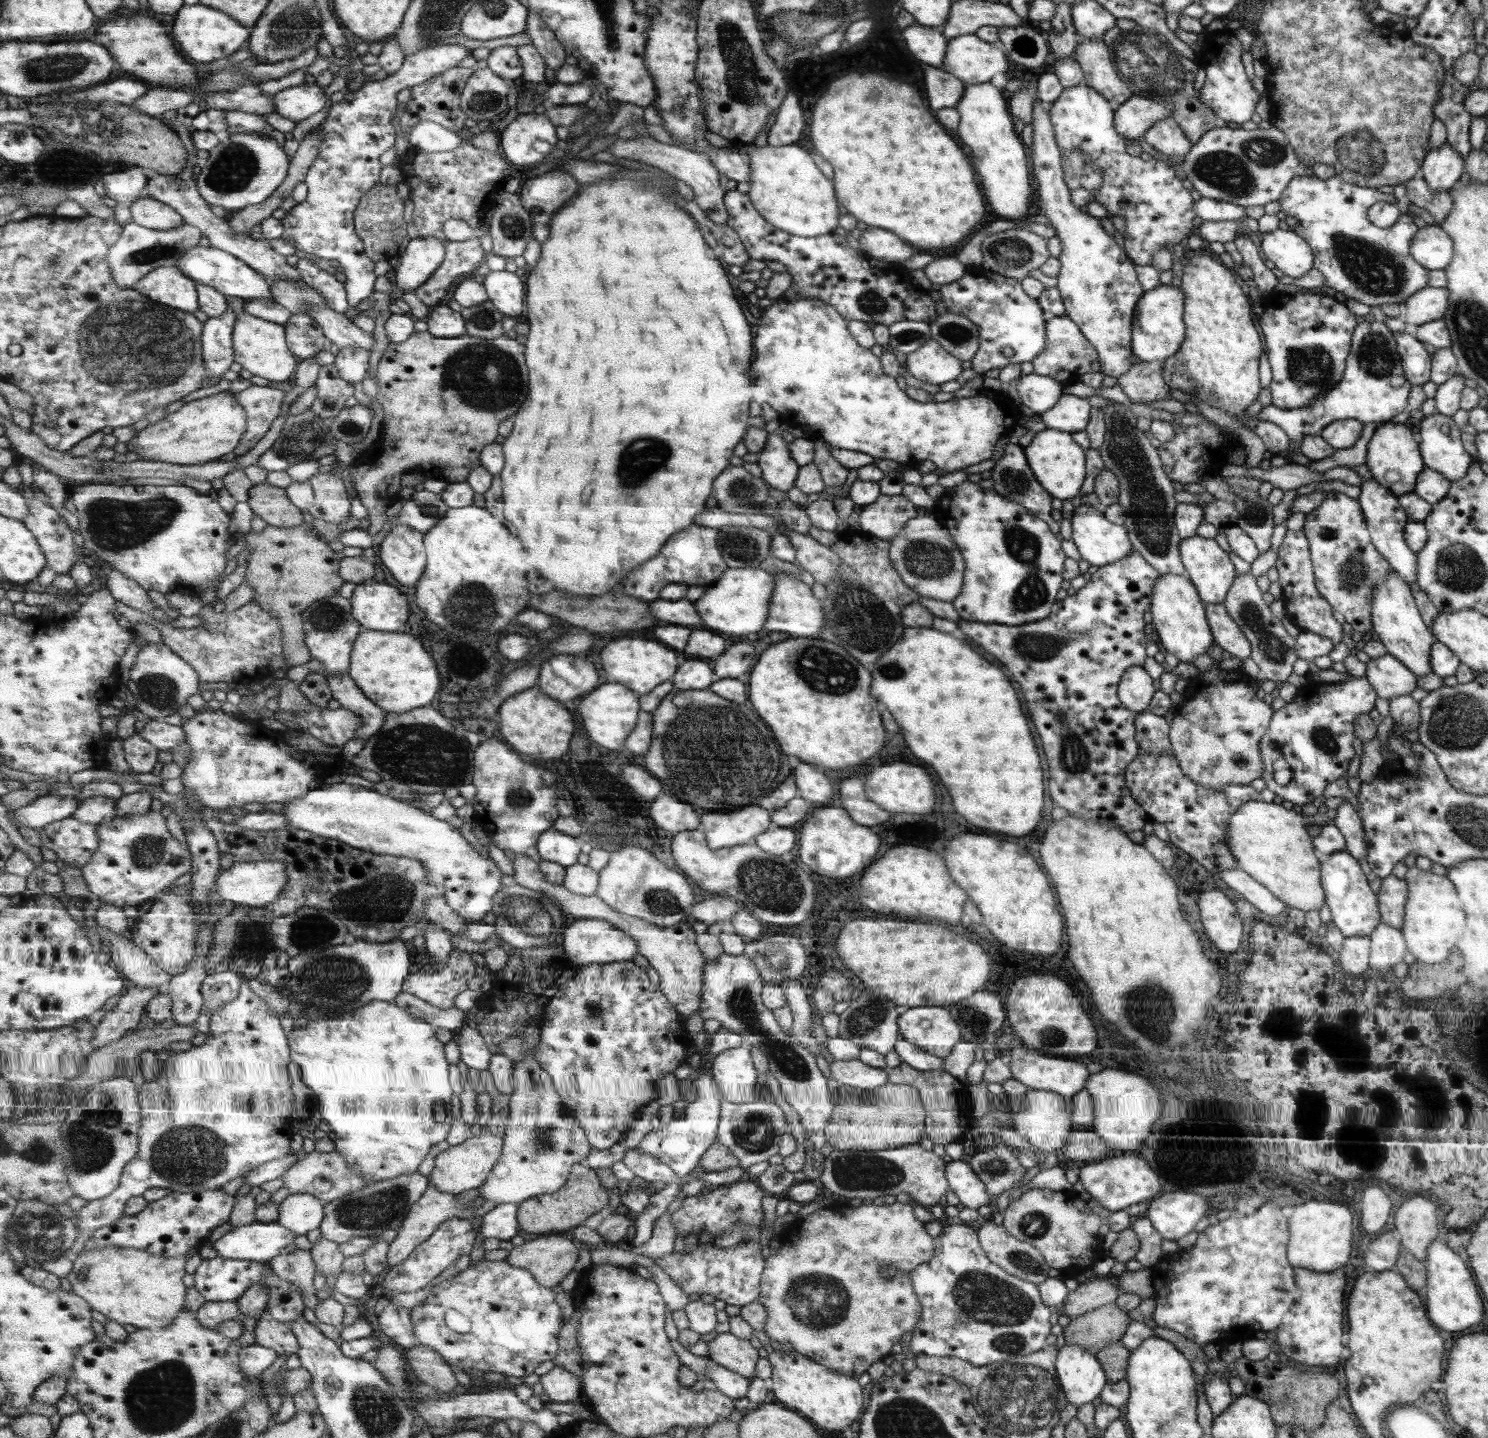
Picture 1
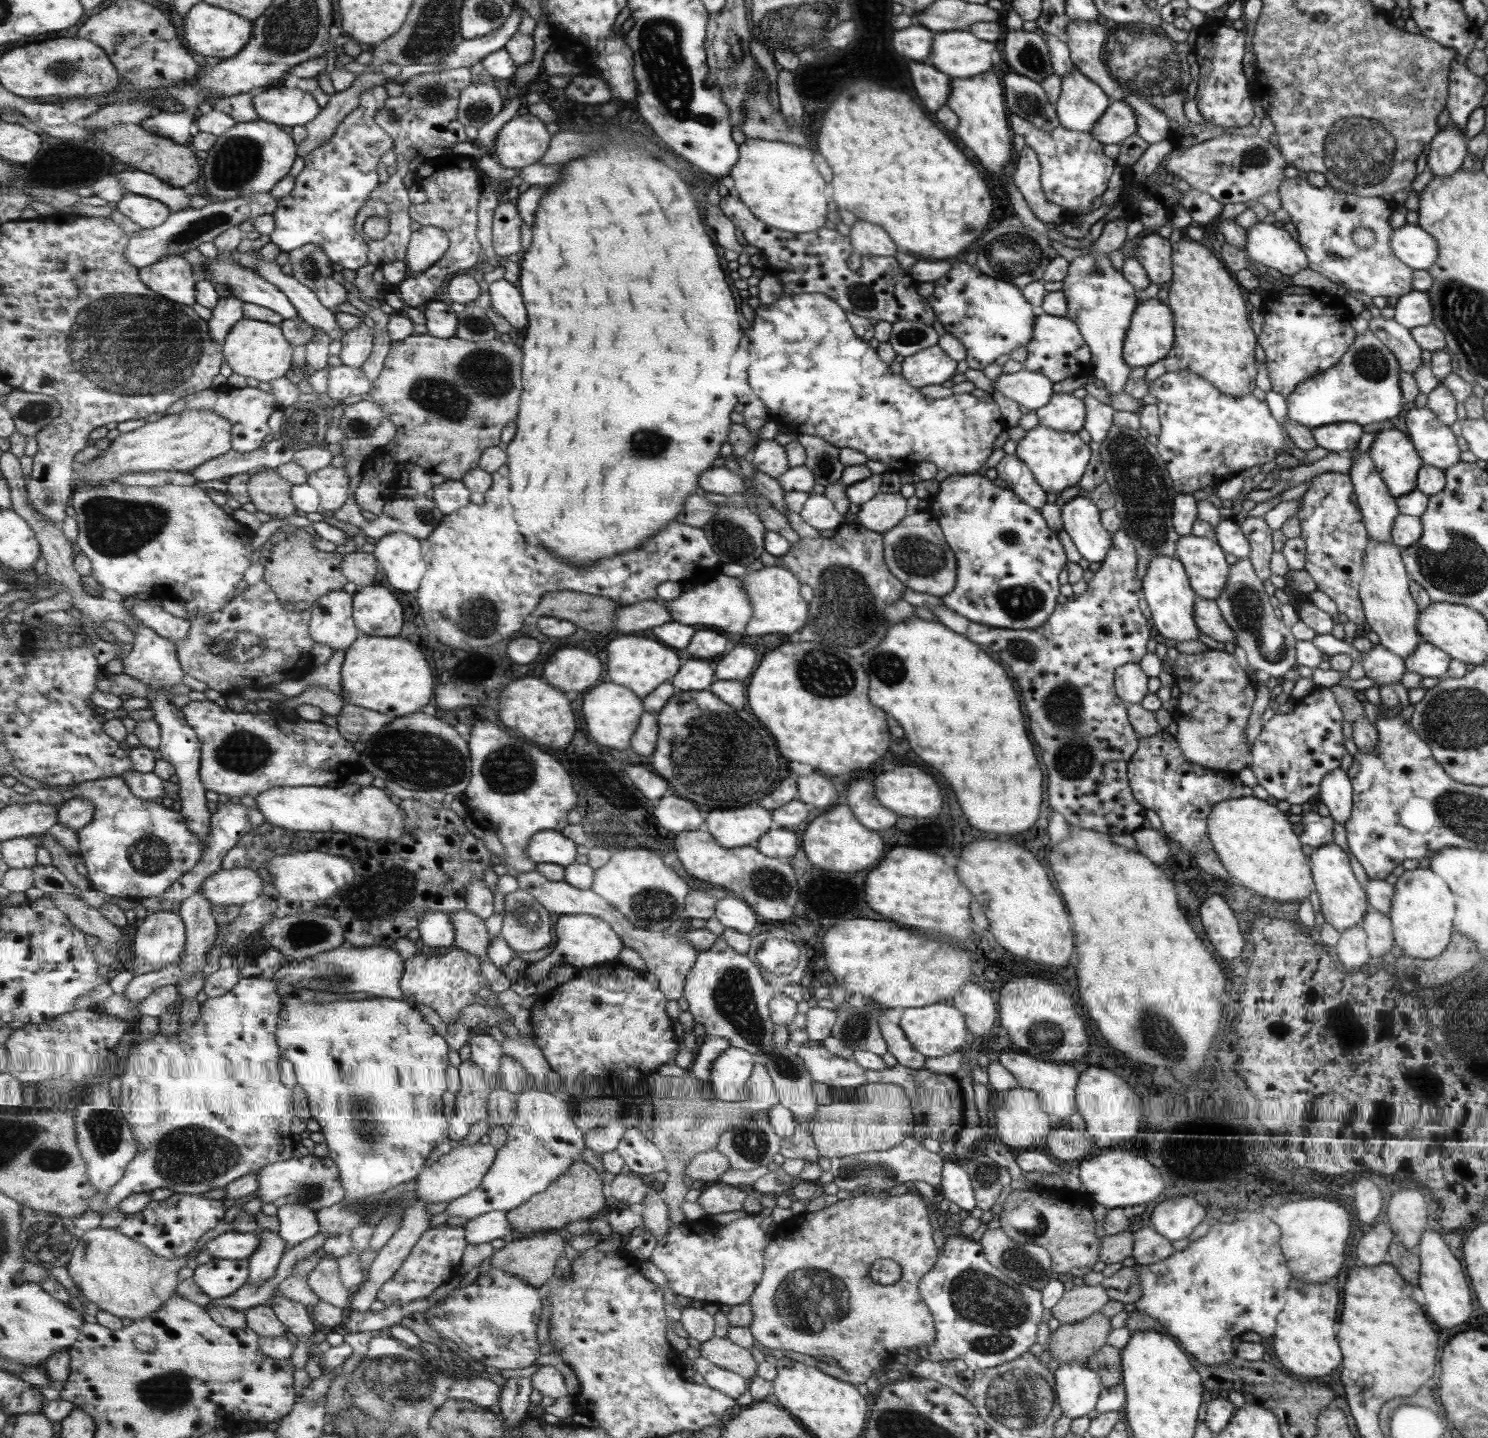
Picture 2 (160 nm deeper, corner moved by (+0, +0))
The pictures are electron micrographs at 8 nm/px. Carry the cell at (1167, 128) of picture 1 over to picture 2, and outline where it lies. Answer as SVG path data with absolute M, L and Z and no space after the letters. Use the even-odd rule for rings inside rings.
M1127 93L1123 95L1123 103L1131 106L1131 111L1135 114L1134 118L1138 124L1135 131L1136 136L1139 136L1148 145L1168 140L1167 117L1161 113L1161 110L1149 104L1149 102Z

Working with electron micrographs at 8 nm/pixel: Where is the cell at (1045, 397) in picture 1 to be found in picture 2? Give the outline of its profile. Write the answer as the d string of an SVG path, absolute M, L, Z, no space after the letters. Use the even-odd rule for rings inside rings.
M1023 368L1011 374L1002 372L991 383L994 391L1025 406L1031 412L1047 404L1049 397L1054 393L1051 385L1052 382L1042 374Z

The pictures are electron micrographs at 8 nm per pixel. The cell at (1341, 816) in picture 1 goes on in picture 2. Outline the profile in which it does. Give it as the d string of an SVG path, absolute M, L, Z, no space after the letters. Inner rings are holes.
M1340 767L1334 768L1322 776L1318 801L1328 808L1329 816L1343 826L1352 805L1352 786L1346 772Z

